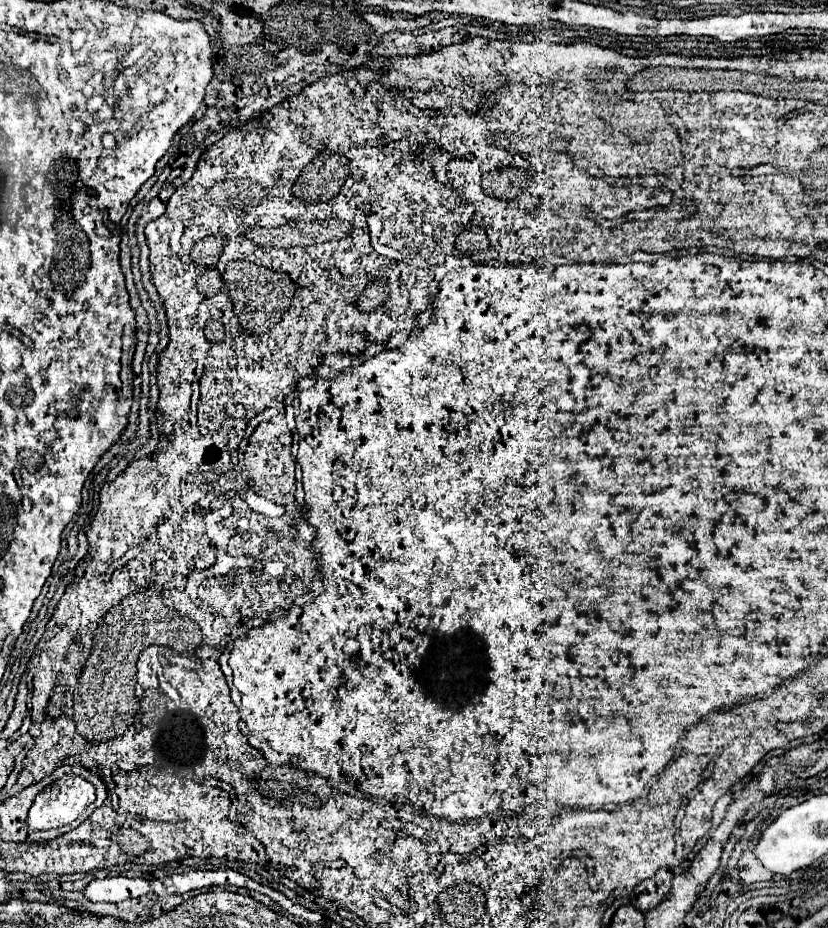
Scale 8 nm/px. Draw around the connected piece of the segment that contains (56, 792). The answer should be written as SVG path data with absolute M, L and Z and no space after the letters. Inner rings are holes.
M60 776L32 802L26 828L52 830L74 822L96 800L94 786L82 776Z

